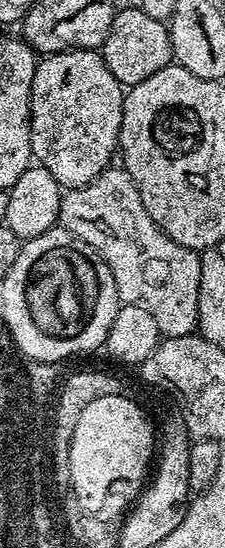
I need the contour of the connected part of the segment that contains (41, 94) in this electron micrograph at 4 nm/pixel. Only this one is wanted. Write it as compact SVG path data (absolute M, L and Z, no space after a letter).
M73 48L67 52L57 52L42 56L32 78L30 95L30 151L33 159L56 178L63 189L79 188L104 169L111 167L118 148L118 135L122 121L123 81L112 74L112 70L102 61L97 51L88 48Z

